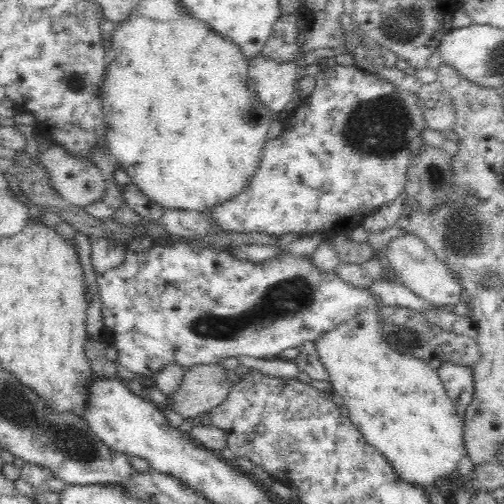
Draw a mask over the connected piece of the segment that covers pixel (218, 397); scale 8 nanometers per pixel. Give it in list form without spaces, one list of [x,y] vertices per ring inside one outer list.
[[[219,364],[199,365],[186,369],[182,378],[182,384],[178,390],[170,396],[170,404],[166,405],[170,410],[180,414],[184,419],[199,418],[202,413],[208,413],[210,409],[216,408],[222,401],[226,400],[232,380],[228,377],[224,369]]]

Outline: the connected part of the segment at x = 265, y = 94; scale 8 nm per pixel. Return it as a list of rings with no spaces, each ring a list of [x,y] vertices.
[[[259,53],[248,60],[249,78],[254,81],[259,101],[276,116],[294,104],[292,93],[298,66],[294,62],[278,62]]]

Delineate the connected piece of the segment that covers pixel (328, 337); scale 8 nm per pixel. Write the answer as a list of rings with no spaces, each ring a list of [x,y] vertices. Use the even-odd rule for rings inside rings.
[[[366,308],[336,328],[330,328],[324,336],[315,340],[315,348],[329,373],[334,394],[342,396],[344,412],[366,442],[377,448],[404,482],[430,491],[436,480],[457,469],[464,456],[463,420],[446,394],[437,370],[420,358],[398,352],[380,332],[380,325],[379,308]]]

